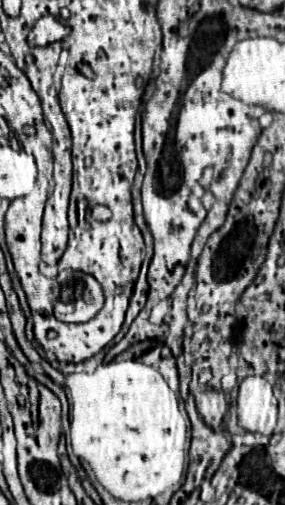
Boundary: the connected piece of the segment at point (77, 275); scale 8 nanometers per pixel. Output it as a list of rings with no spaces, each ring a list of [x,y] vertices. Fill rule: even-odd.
[[[74,271],[60,287],[60,297],[54,299],[54,317],[64,323],[90,321],[102,309],[102,287],[86,273]]]

